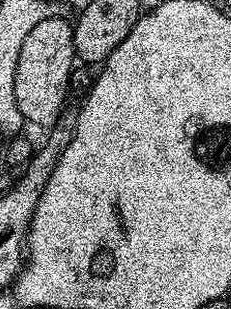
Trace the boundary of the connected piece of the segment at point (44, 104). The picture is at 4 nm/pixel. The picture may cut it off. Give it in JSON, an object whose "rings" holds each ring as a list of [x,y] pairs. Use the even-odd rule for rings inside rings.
{"rings":[[[51,17],[40,21],[28,37],[24,37],[24,46],[20,48],[20,61],[16,61],[16,109],[20,109],[27,124],[35,123],[41,129],[56,125],[68,106],[70,95],[70,74],[76,66],[74,54],[74,24],[68,18]]]}

